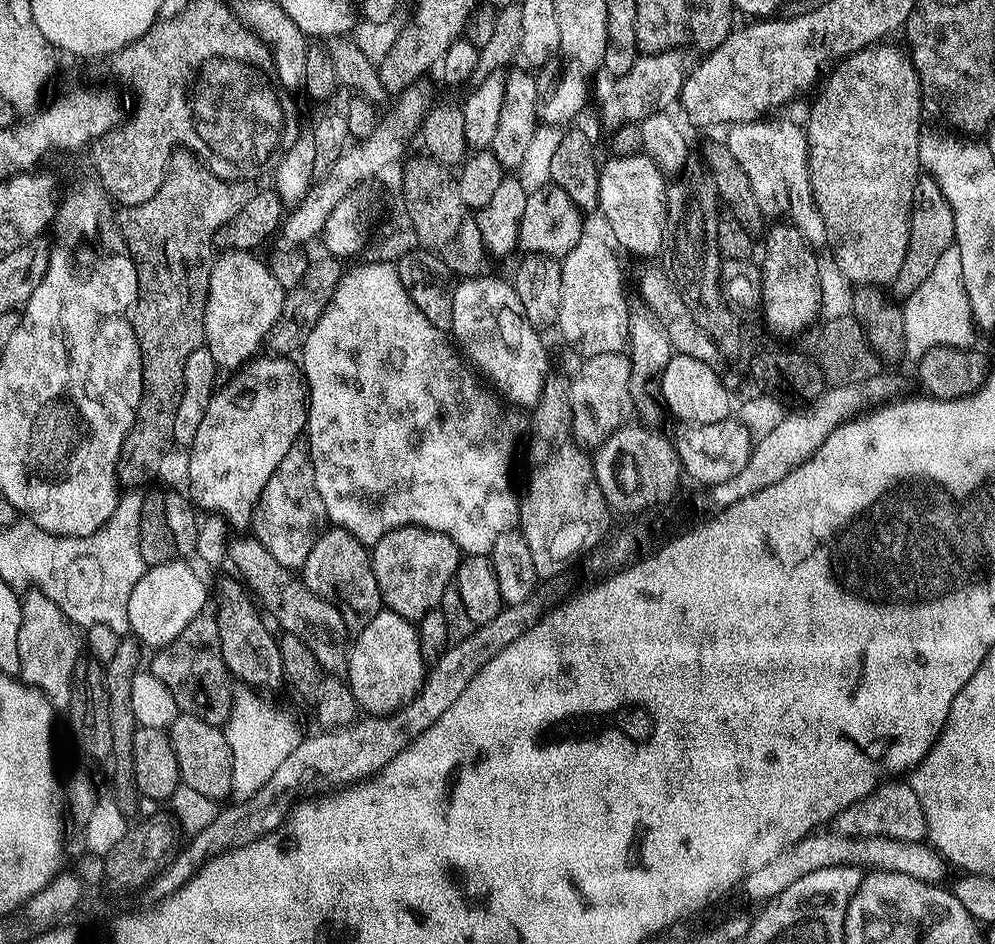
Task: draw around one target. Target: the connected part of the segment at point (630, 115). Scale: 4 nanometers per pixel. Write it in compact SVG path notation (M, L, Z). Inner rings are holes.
M672 52L637 55L634 66L630 66L626 74L612 82L613 85L604 98L602 118L605 124L612 127L612 130L620 125L639 125L640 121L661 107L660 96L679 97L684 85L686 67L684 68L683 62L676 56L679 55Z

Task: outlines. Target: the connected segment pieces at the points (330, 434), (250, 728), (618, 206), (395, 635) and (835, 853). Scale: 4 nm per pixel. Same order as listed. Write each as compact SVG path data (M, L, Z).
M379 258L373 259L373 264L356 264L352 269L345 271L341 275L338 286L334 290L334 294L330 298L330 302L326 306L326 310L322 314L322 318L318 318L318 322L314 326L314 330L310 330L310 338L306 338L302 349L302 357L304 356L304 364L302 363L302 371L304 373L304 383L308 389L308 426L306 429L306 447L310 454L310 462L314 466L314 486L318 486L318 494L322 494L322 503L326 506L326 514L329 521L337 528L345 528L354 538L358 538L366 546L376 544L386 534L396 532L400 528L423 528L425 532L437 532L438 534L446 534L457 546L460 547L461 553L469 556L488 556L492 551L494 542L498 542L498 538L502 534L513 531L517 527L520 519L520 500L518 492L512 489L512 455L516 452L516 443L520 440L520 435L525 435L526 420L520 416L515 416L511 412L511 407L500 405L502 403L499 395L487 392L482 385L476 384L477 373L462 359L461 353L454 347L453 341L449 339L445 333L439 332L426 318L426 314L422 314L422 310L418 310L418 306L414 306L414 302L410 298L410 294L406 290L406 286L402 286L402 278L398 274L396 264L385 262Z
M248 708L245 712L234 710L228 716L226 735L234 766L232 796L236 800L245 800L258 794L258 790L270 782L274 770L286 762L302 739L302 731L296 725L295 718L280 708Z
M643 154L612 156L608 160L600 169L598 212L604 215L612 231L611 239L621 249L624 247L636 256L652 256L656 251L659 253L665 247L668 227L668 188L664 173L649 156Z
M385 608L357 631L349 647L346 683L363 713L389 716L416 699L428 669L417 634L417 627L411 621Z
M817 830L807 836L802 837L798 842L794 842L778 858L770 858L766 866L759 870L754 870L742 882L742 889L752 900L767 902L773 900L782 890L787 890L798 882L798 878L806 878L806 874L814 874L814 870L826 870L827 868L859 868L861 870L875 870L877 872L893 872L894 874L906 874L906 878L918 878L918 882L927 884L940 884L943 881L944 868L946 861L935 848L924 842L902 842L898 838L889 836L866 836L863 834L851 834L852 836L843 836L840 832L824 832L828 830Z

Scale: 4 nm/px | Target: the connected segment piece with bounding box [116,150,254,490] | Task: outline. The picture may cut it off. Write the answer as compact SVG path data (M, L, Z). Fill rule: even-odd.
M173 151L172 156L168 159L168 166L164 170L164 181L162 186L158 186L158 194L154 194L154 198L150 198L146 202L142 202L138 206L130 206L129 208L121 207L118 212L118 227L120 237L124 240L124 245L128 247L128 255L132 257L136 273L138 274L138 291L136 292L136 302L132 305L130 319L132 321L132 329L134 334L140 340L140 357L142 358L142 382L144 389L142 390L142 398L138 402L138 410L134 422L130 426L130 430L126 434L126 438L122 442L122 450L120 451L120 461L116 467L116 479L119 487L124 490L140 490L145 487L144 483L155 474L160 468L160 463L164 460L164 455L168 452L168 447L173 447L174 441L174 418L178 418L178 402L182 402L182 390L184 389L184 371L186 370L186 358L190 358L190 354L194 354L194 350L198 350L204 344L204 307L208 301L208 287L210 286L210 270L214 259L214 251L212 252L212 239L216 236L216 231L220 227L223 229L233 218L242 210L242 206L246 206L246 202L250 202L254 191L253 185L243 179L224 180L220 176L212 173L211 167L206 163L203 164L198 157L192 152Z

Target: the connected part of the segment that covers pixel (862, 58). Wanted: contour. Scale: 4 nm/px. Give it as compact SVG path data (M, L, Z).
M873 46L862 48L859 52L851 53L835 65L836 68L828 76L824 89L816 96L812 109L808 112L808 126L806 133L808 140L808 172L809 186L811 188L812 203L822 216L828 235L827 247L832 250L838 267L847 278L856 286L888 286L898 278L898 270L902 270L902 258L906 258L906 246L908 245L908 220L912 217L912 199L914 198L914 186L922 175L920 167L920 151L918 142L922 125L922 101L920 99L920 83L918 74L914 70L911 59L903 51L896 48L884 48L885 46Z

